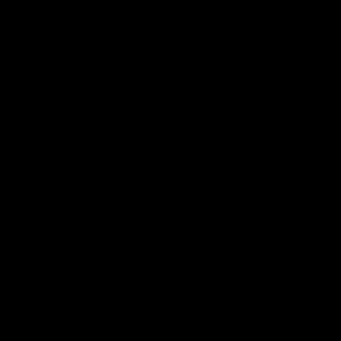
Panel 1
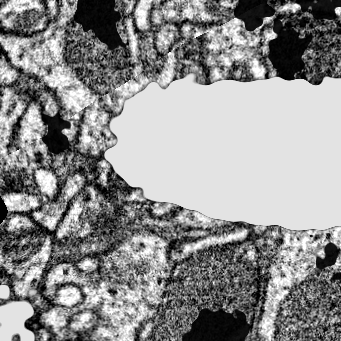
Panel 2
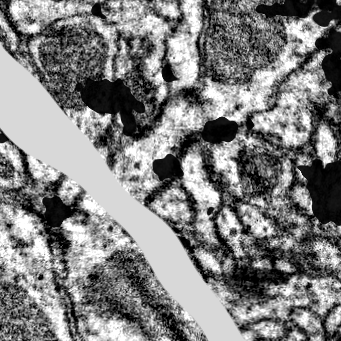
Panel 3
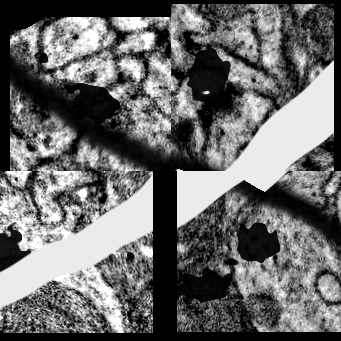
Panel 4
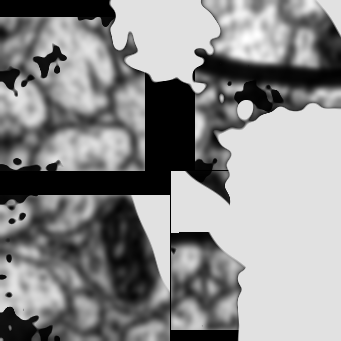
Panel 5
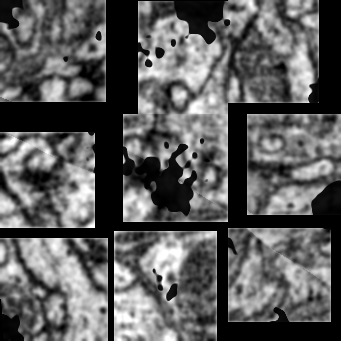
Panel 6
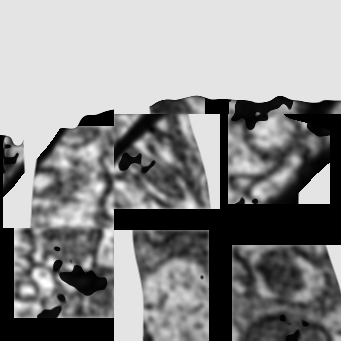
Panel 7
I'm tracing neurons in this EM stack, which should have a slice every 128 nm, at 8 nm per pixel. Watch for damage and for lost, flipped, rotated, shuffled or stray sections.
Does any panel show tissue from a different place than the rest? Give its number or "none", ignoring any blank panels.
5

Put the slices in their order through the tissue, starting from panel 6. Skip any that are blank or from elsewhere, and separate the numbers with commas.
6, 4, 7, 2, 3

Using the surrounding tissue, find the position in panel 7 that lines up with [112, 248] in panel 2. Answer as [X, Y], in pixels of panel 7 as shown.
[189, 299]

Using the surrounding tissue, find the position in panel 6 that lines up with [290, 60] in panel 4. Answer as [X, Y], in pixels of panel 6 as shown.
[27, 69]

